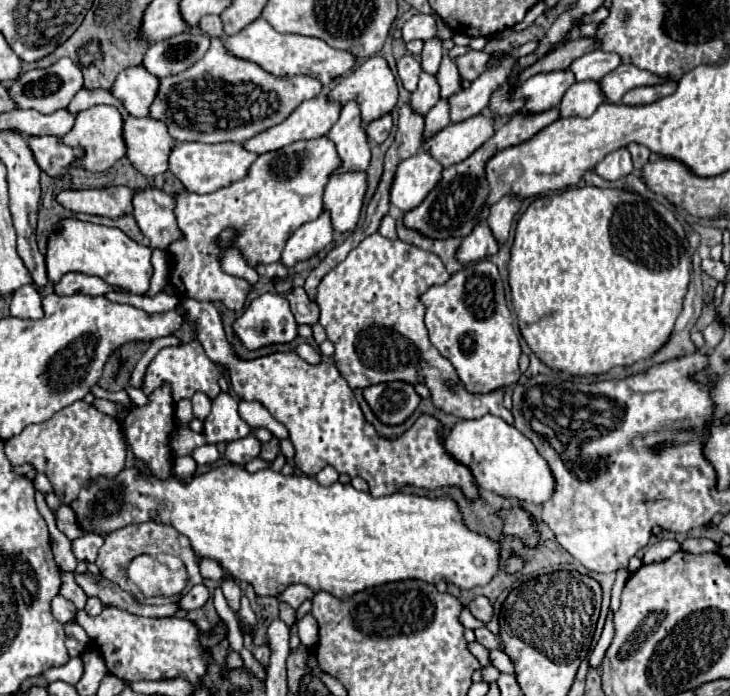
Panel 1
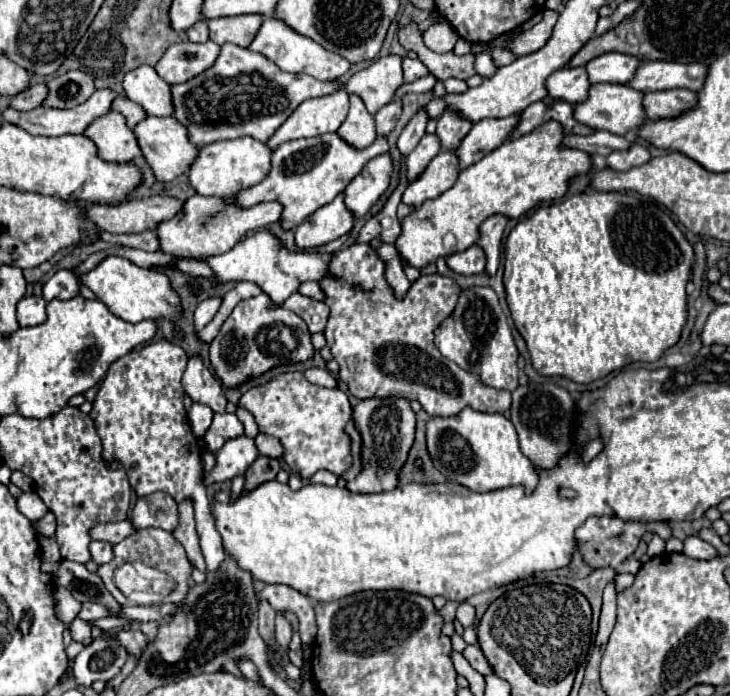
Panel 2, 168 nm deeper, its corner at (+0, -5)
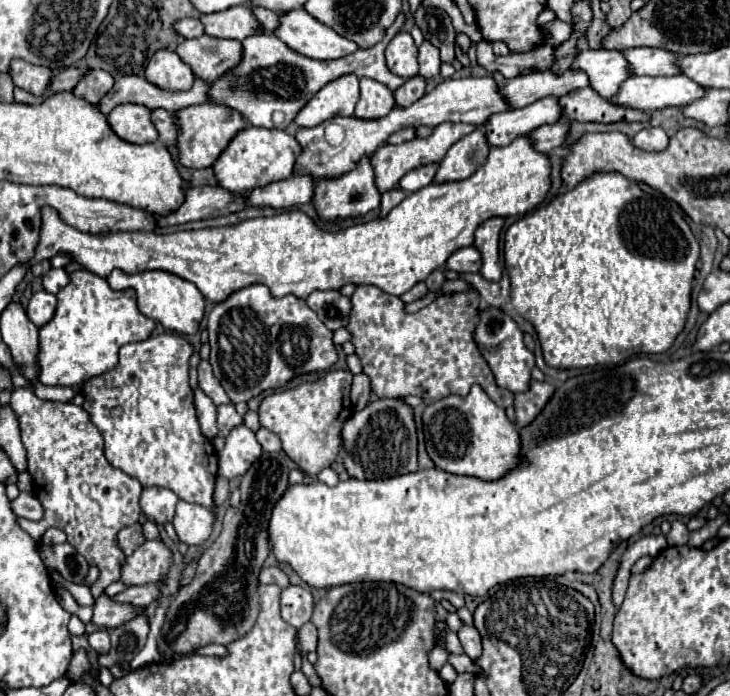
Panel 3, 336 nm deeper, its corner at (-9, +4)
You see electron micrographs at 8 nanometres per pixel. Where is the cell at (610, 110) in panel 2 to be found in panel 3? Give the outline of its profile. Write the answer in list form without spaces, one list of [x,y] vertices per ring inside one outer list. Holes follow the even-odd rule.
[[[685,75],[673,77],[629,77],[615,97],[617,105],[657,111],[665,107],[685,107],[705,93],[707,87],[697,85]]]

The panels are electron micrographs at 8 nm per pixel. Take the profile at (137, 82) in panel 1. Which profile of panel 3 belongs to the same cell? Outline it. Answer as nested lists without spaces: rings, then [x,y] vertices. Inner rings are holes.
[[[159,49],[151,57],[151,61],[145,69],[145,77],[157,87],[173,89],[173,91],[191,89],[193,81],[195,81],[189,65],[185,65],[181,61],[181,57],[169,49]]]

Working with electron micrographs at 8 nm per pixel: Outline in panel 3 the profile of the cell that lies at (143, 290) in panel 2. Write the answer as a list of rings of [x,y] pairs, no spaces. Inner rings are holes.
[[[115,269],[107,277],[107,281],[117,291],[133,287],[137,291],[139,311],[143,315],[151,317],[153,321],[161,323],[167,331],[183,333],[183,335],[195,335],[199,331],[201,319],[205,315],[205,297],[201,295],[201,291],[193,283],[189,283],[181,277],[173,277],[173,273],[165,273],[165,271],[145,271],[145,273],[127,275],[119,269]]]

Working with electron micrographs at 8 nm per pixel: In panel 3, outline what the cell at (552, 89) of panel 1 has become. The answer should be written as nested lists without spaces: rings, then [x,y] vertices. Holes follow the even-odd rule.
[[[587,49],[575,57],[571,67],[585,71],[589,75],[591,87],[607,99],[617,97],[621,81],[625,81],[625,77],[631,77],[629,63],[621,51]]]

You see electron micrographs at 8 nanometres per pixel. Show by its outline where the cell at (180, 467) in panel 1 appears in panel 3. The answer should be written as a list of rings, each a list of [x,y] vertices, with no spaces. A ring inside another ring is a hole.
[[[179,501],[171,523],[177,531],[177,537],[185,545],[201,545],[211,535],[215,519],[217,519],[217,515],[213,509]]]

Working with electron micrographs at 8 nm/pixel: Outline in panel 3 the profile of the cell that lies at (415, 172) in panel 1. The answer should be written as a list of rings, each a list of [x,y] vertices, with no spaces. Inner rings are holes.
[[[475,129],[473,133],[459,139],[447,151],[445,159],[437,169],[435,181],[445,183],[467,179],[487,161],[487,155],[489,155],[489,143],[485,141],[485,131]]]

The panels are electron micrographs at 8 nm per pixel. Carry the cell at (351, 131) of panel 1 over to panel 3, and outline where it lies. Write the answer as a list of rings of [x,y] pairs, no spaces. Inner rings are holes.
[[[369,77],[361,79],[361,97],[355,107],[355,117],[359,119],[379,119],[385,117],[395,107],[393,91]]]

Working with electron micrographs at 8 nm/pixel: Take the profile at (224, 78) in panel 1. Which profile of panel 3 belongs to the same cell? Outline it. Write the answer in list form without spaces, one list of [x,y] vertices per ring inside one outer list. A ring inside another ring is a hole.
[[[257,33],[243,39],[241,43],[243,43],[243,61],[211,85],[211,99],[215,103],[237,109],[245,117],[245,121],[255,127],[287,129],[287,125],[295,119],[295,115],[303,109],[303,105],[321,87],[325,87],[329,81],[345,73],[355,73],[357,77],[371,77],[375,81],[385,83],[393,91],[405,83],[405,79],[393,75],[387,69],[385,59],[381,57],[381,43],[377,43],[371,49],[357,49],[355,53],[333,61],[319,61],[305,57],[289,49],[283,41],[279,41],[271,33]]]

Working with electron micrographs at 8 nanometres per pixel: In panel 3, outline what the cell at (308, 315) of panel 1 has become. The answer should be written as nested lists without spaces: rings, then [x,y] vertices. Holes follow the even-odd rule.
[[[339,291],[311,293],[307,297],[307,303],[331,331],[337,331],[349,323],[351,299],[341,295]]]

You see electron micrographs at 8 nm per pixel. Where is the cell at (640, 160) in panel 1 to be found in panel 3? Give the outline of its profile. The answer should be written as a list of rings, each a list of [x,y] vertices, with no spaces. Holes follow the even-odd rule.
[[[555,123],[555,125],[537,127],[529,137],[531,137],[533,149],[537,149],[539,153],[547,153],[547,151],[559,147],[565,141],[565,135],[567,135],[567,125]]]

